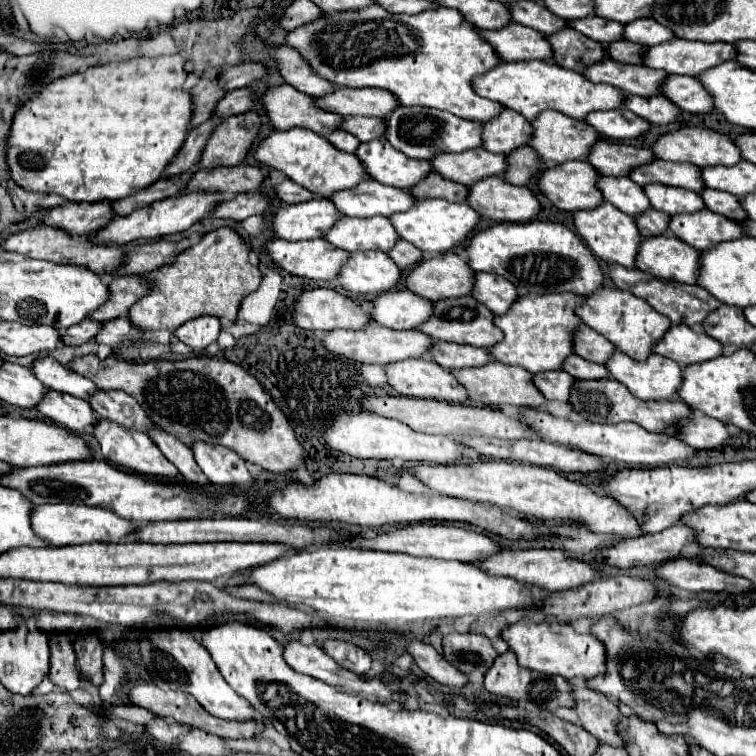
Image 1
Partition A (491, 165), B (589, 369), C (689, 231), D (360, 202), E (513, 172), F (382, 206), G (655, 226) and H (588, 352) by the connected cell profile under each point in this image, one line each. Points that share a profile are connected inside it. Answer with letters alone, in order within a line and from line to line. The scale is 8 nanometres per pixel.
A
B
C
D F
E
G
H

